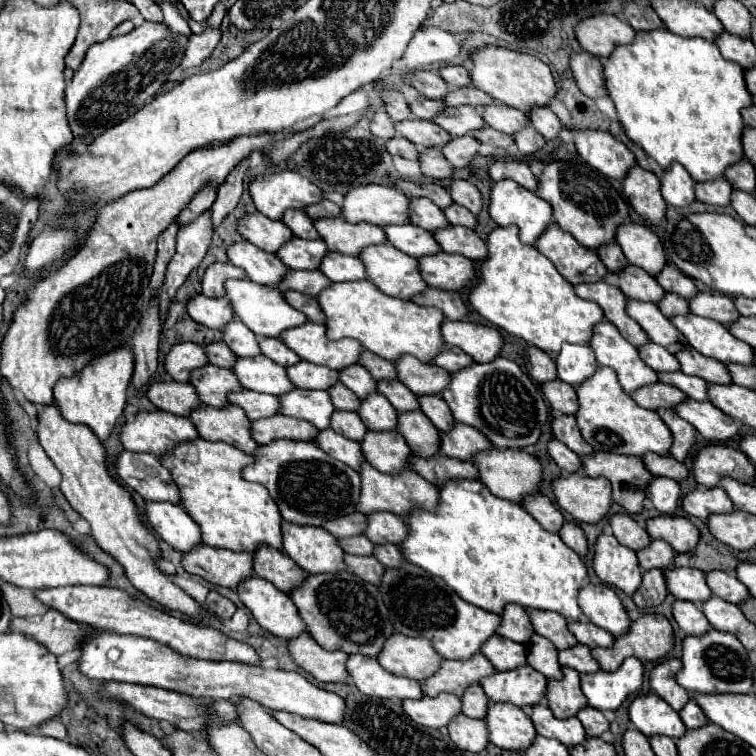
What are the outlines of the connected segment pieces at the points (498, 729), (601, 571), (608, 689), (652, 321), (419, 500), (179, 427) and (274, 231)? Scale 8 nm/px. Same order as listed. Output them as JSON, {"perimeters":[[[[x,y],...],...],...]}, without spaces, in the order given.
{"perimeters":[[[[490,701],[486,707],[484,721],[488,725],[490,743],[502,749],[522,751],[536,737],[534,725],[530,723],[530,717],[526,715],[526,711],[510,703]]],[[[598,535],[592,567],[606,585],[612,585],[628,595],[632,595],[640,587],[642,571],[638,567],[634,551],[620,545],[614,535]]],[[[626,657],[626,661],[616,671],[582,673],[580,685],[588,699],[588,705],[600,711],[616,711],[628,695],[636,693],[644,679],[642,663],[636,657]]],[[[626,301],[626,313],[646,331],[652,343],[662,345],[670,353],[678,353],[684,347],[690,349],[690,345],[684,345],[682,333],[660,313],[660,309],[654,303],[644,303],[644,301]]],[[[364,461],[358,469],[358,475],[362,477],[362,493],[360,493],[360,499],[358,499],[358,511],[360,513],[388,511],[388,513],[396,513],[396,515],[404,517],[406,513],[410,513],[416,507],[434,509],[436,503],[438,503],[438,489],[410,469],[398,473],[398,475],[378,473],[378,469],[374,469],[370,463]]],[[[138,411],[132,421],[120,427],[120,443],[128,451],[164,455],[178,441],[198,439],[196,427],[178,415],[166,411]]],[[[254,211],[254,213],[246,213],[238,225],[236,231],[250,241],[252,245],[268,251],[268,253],[276,253],[282,243],[286,243],[288,239],[292,239],[290,229],[282,223],[282,221],[274,221],[268,219],[266,215]]]]}

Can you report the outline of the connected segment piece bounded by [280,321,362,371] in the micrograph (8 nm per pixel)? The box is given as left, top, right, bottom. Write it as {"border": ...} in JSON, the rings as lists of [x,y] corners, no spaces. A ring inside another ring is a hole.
{"border":[[[312,321],[284,331],[280,341],[286,343],[288,349],[292,349],[300,359],[326,365],[336,371],[358,363],[358,353],[362,351],[362,345],[354,339],[330,341],[326,337],[326,327]]]}

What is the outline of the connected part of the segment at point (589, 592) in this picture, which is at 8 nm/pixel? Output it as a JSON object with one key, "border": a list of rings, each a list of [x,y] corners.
{"border":[[[602,583],[584,585],[578,593],[578,605],[594,625],[606,629],[614,637],[626,633],[630,627],[630,619],[618,595]]]}

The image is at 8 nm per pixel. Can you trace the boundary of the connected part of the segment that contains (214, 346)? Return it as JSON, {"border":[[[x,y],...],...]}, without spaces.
{"border":[[[214,341],[214,343],[204,345],[204,351],[206,351],[206,357],[208,357],[208,363],[212,363],[216,367],[230,369],[236,361],[236,355],[222,341]]]}

